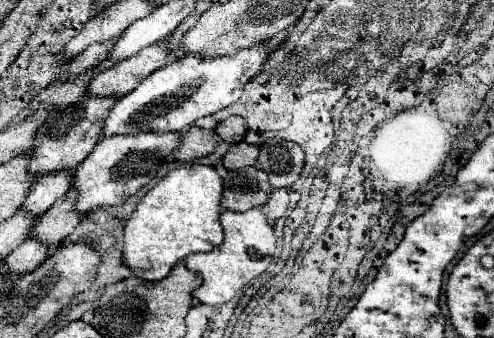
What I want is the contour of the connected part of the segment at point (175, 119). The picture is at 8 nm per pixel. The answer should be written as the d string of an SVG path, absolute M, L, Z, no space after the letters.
M271 38L255 42L249 48L237 50L231 56L203 56L189 54L153 72L135 88L125 94L115 108L109 112L103 136L131 134L131 132L183 132L197 118L215 114L239 100L247 82L251 82L259 72L263 72L273 50L281 46L283 38Z

